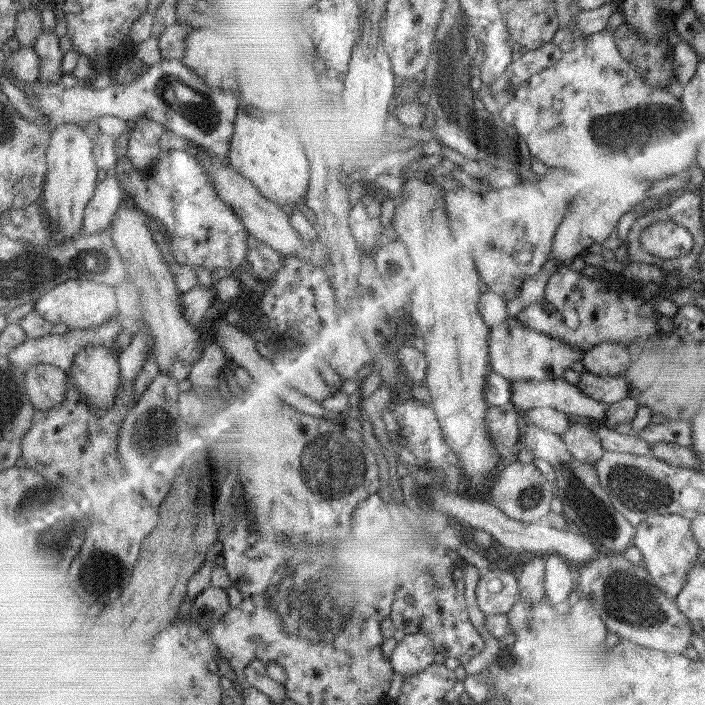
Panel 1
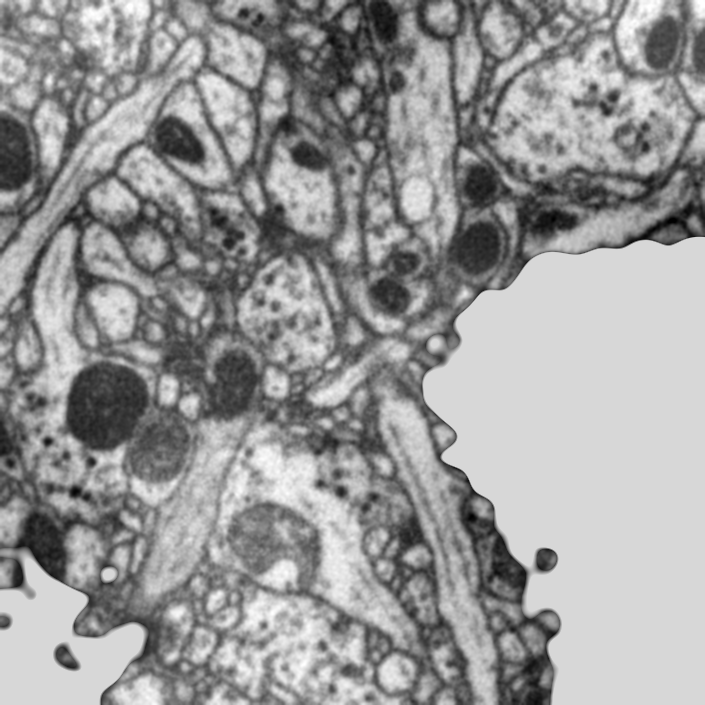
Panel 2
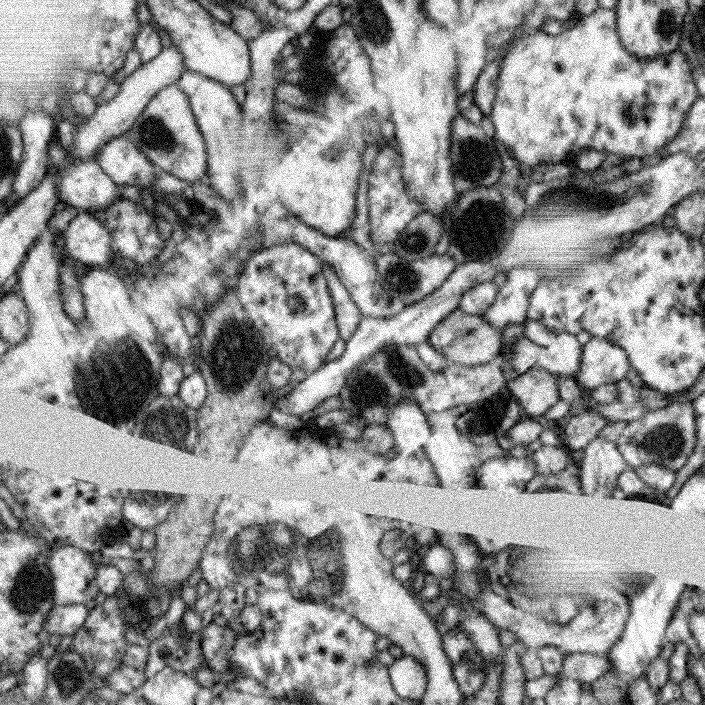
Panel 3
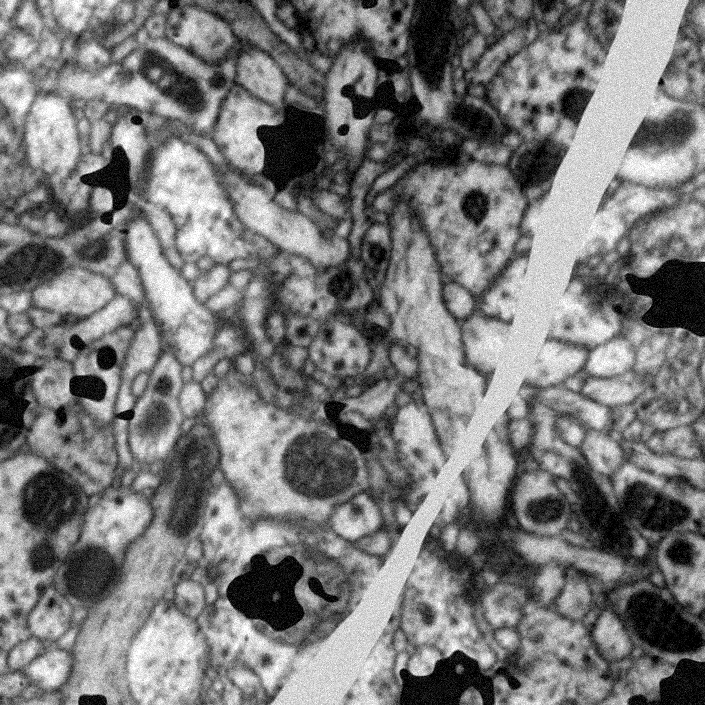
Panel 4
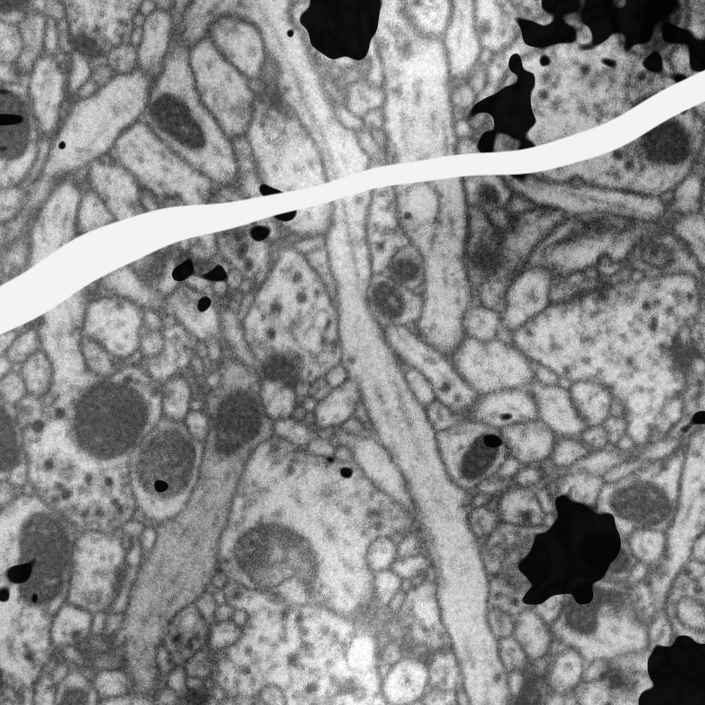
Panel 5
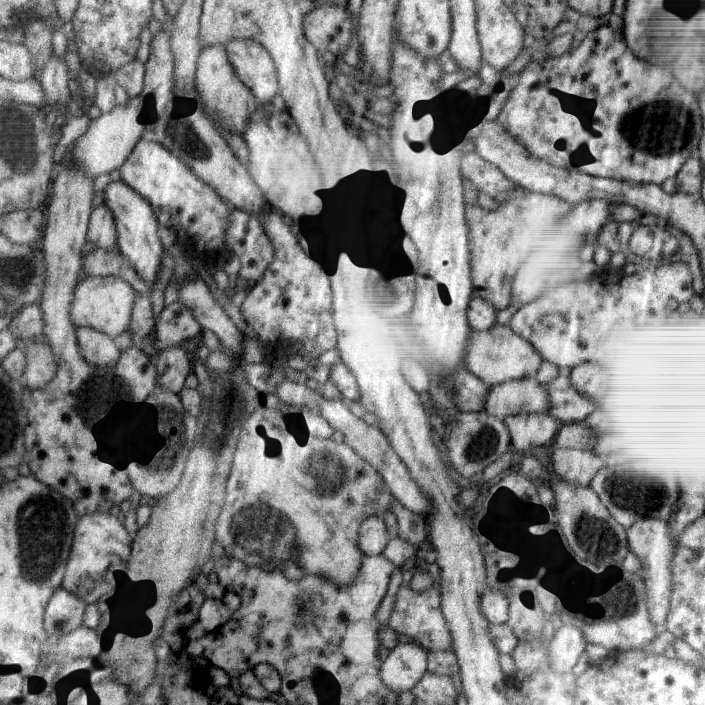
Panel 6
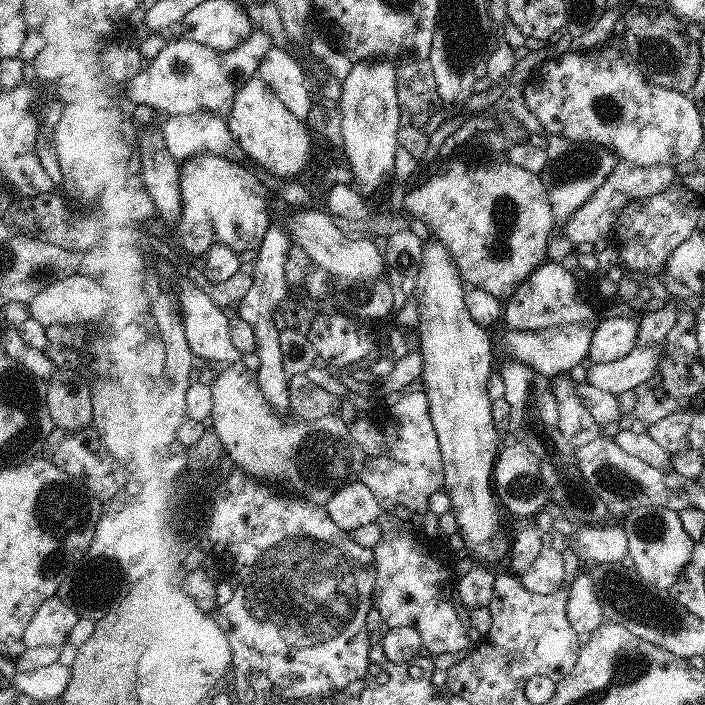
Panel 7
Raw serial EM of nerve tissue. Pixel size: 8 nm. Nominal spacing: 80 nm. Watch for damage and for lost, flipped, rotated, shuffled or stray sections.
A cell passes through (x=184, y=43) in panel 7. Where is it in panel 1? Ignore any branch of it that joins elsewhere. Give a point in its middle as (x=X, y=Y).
(x=171, y=93)

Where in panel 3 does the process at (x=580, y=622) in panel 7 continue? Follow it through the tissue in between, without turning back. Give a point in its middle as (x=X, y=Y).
(x=566, y=695)

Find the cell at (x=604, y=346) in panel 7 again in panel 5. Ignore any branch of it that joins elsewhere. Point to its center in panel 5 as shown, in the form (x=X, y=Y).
(x=592, y=402)

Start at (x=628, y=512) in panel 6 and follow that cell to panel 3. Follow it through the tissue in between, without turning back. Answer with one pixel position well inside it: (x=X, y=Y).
(x=665, y=437)

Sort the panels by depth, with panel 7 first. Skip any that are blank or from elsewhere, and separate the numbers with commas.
7, 4, 1, 6, 5, 2, 3

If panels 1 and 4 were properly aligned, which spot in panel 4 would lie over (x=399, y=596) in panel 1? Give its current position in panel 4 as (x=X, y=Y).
(x=412, y=611)

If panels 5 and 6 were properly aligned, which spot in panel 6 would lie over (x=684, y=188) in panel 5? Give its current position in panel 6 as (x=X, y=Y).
(x=680, y=175)

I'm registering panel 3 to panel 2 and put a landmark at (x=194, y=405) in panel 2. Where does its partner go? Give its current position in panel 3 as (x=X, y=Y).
(x=197, y=387)

